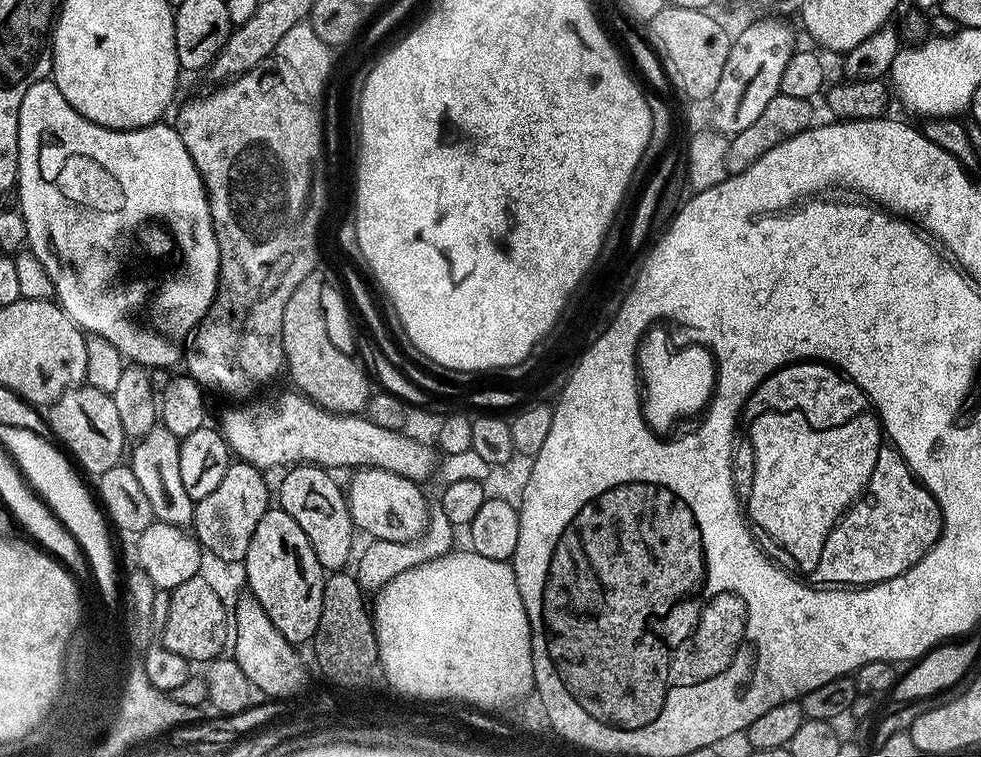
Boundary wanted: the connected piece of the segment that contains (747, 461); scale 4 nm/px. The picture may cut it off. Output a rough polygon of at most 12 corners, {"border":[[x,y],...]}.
{"border":[[822,358],[784,360],[736,412],[728,472],[760,473],[752,427],[800,416],[816,432],[882,425],[876,400]]}

